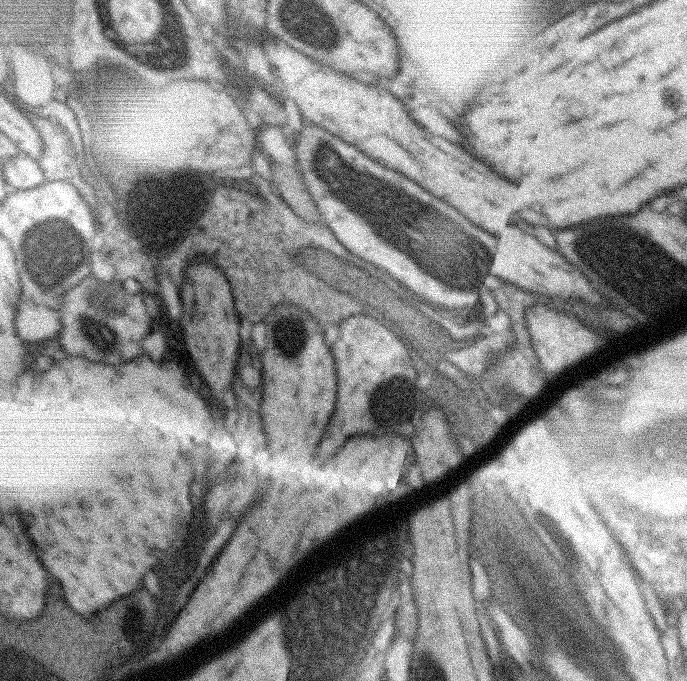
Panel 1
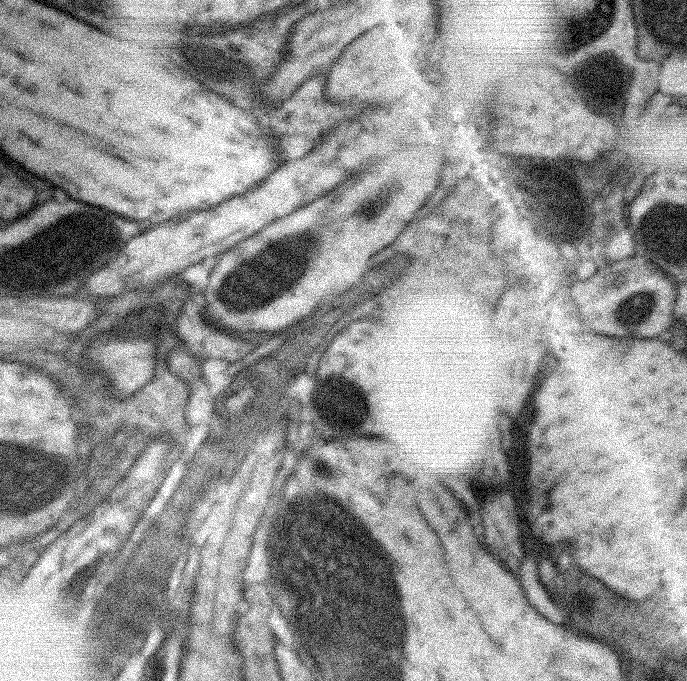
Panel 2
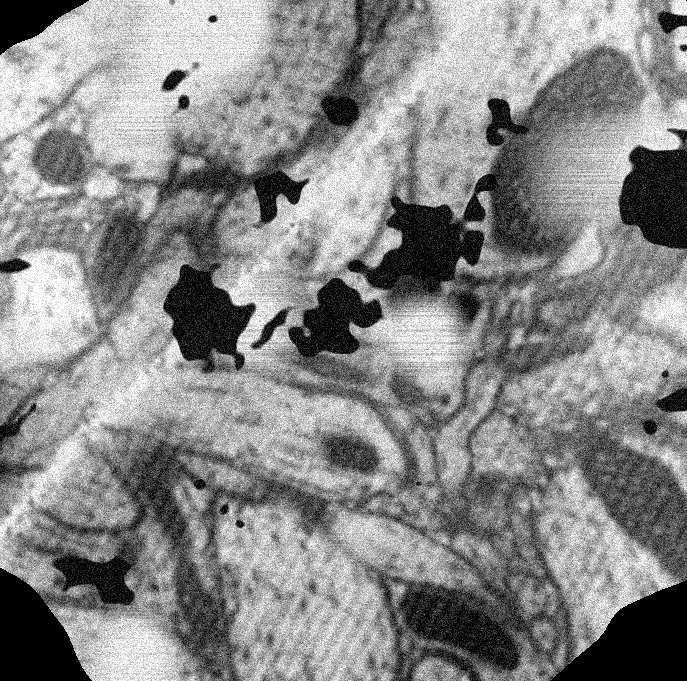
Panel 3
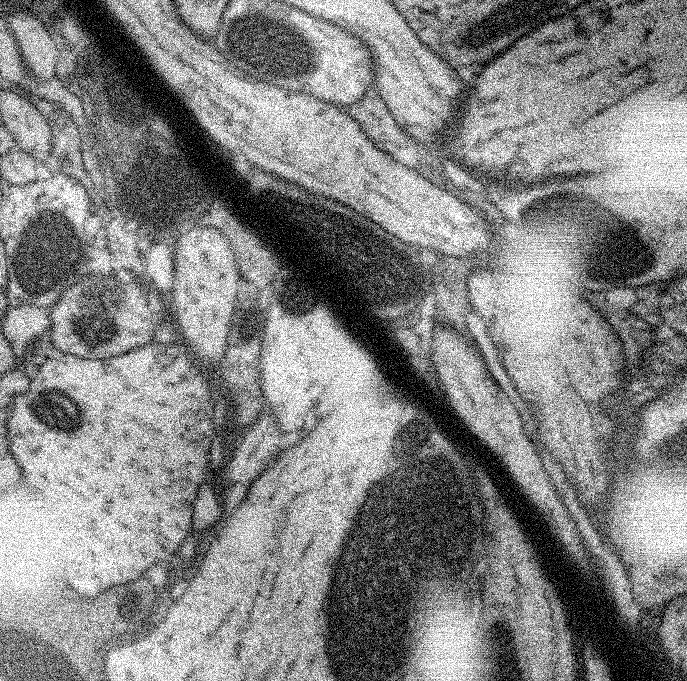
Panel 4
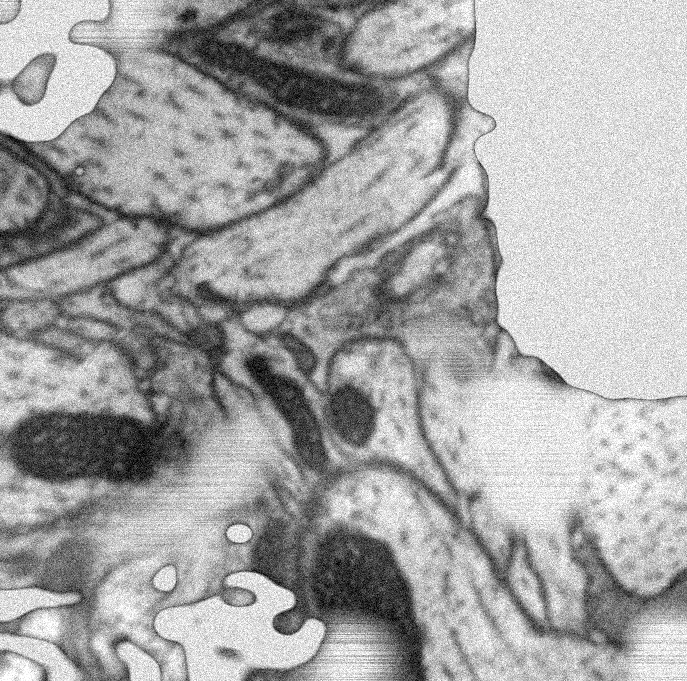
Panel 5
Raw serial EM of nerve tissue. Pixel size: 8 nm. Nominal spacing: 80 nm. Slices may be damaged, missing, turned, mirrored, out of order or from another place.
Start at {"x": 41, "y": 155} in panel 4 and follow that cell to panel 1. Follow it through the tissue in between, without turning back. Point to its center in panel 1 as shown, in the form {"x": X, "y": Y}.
{"x": 8, "y": 118}

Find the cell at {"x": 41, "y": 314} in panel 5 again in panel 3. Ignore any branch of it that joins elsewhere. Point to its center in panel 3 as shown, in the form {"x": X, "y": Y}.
{"x": 532, "y": 598}

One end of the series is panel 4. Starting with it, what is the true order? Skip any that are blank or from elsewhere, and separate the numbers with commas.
4, 1, 2, 3, 5

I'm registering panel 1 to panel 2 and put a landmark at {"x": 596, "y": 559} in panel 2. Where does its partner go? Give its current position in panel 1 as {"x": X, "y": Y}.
{"x": 115, "y": 572}

